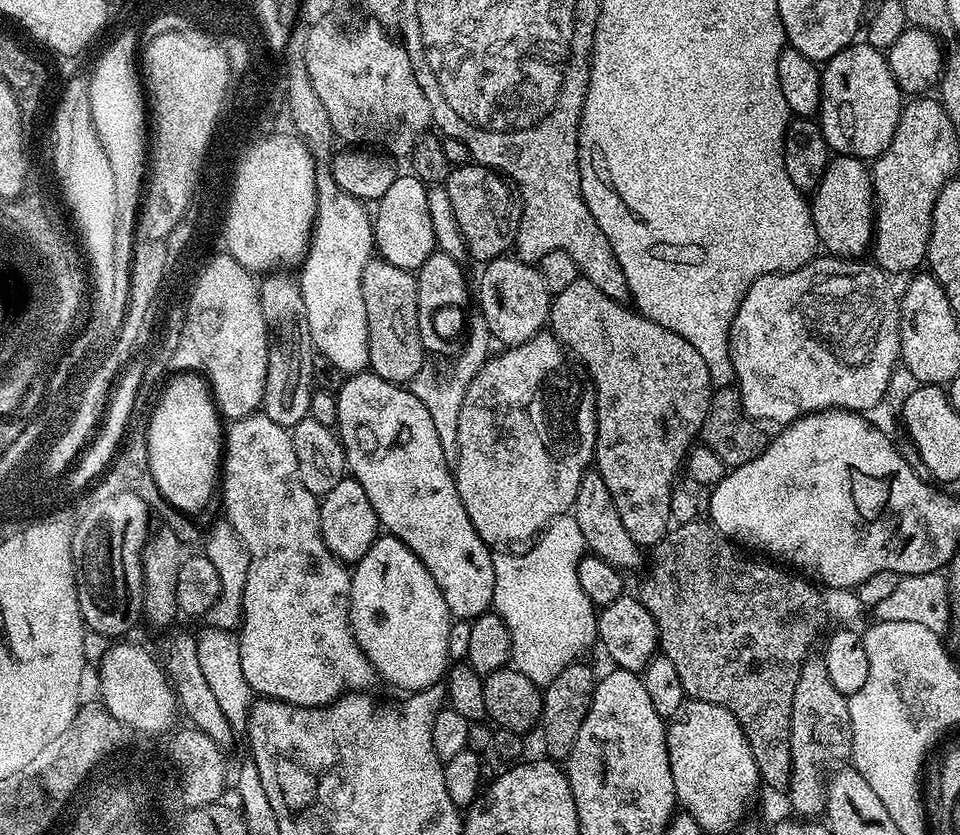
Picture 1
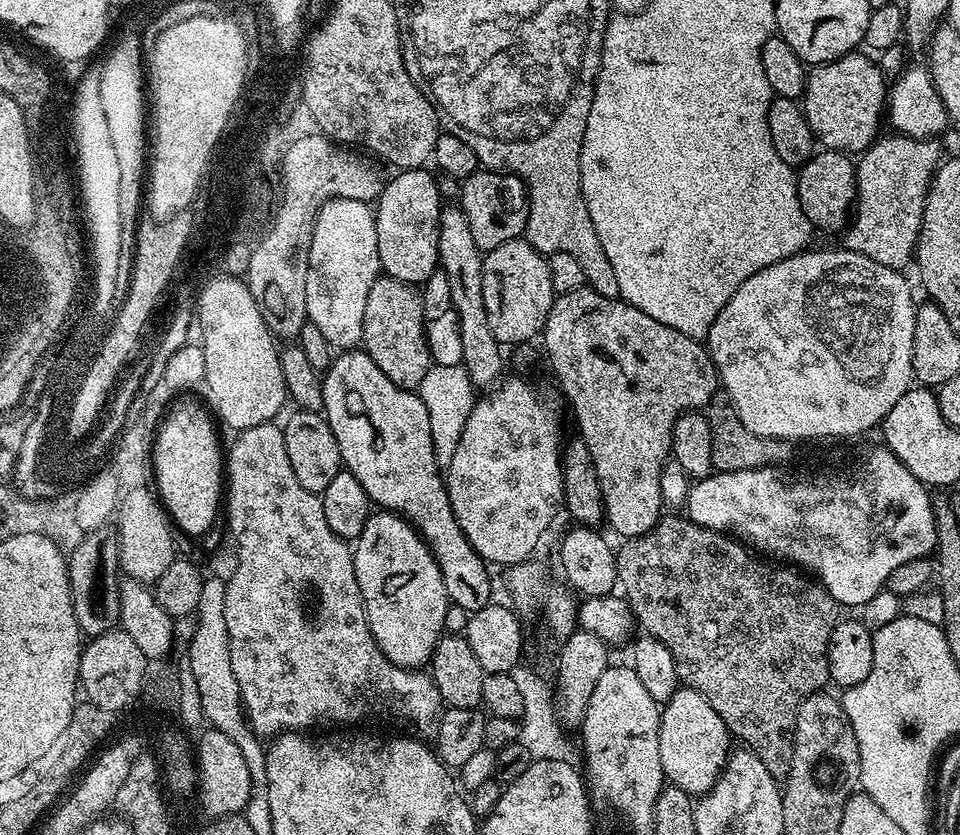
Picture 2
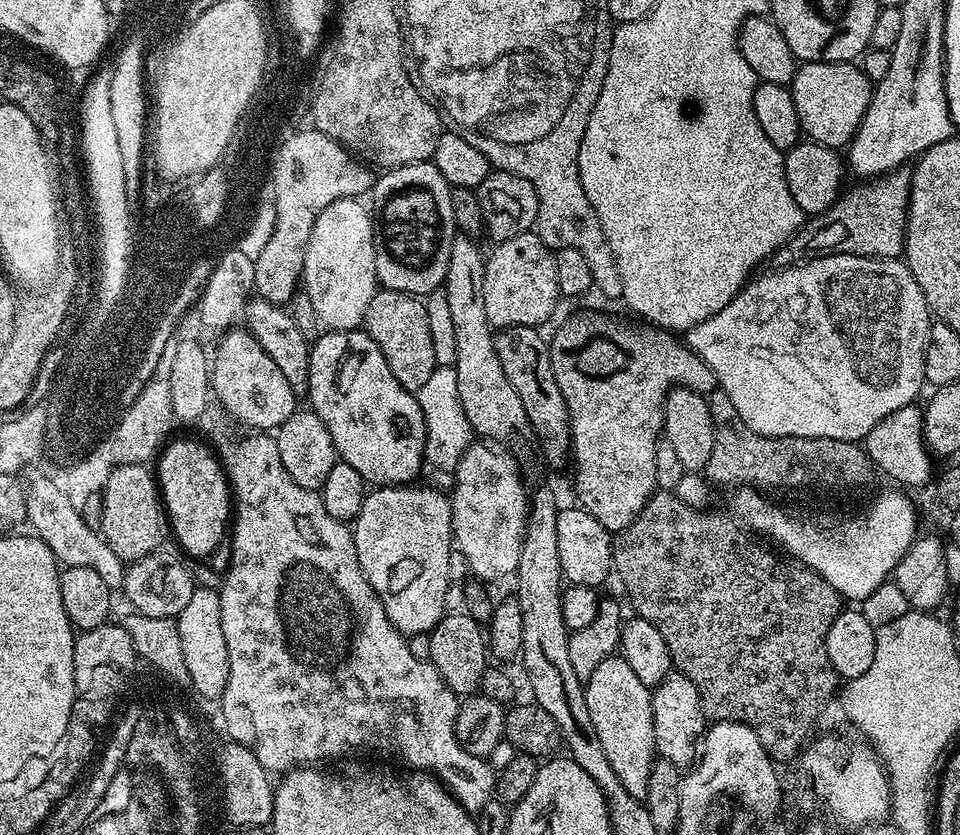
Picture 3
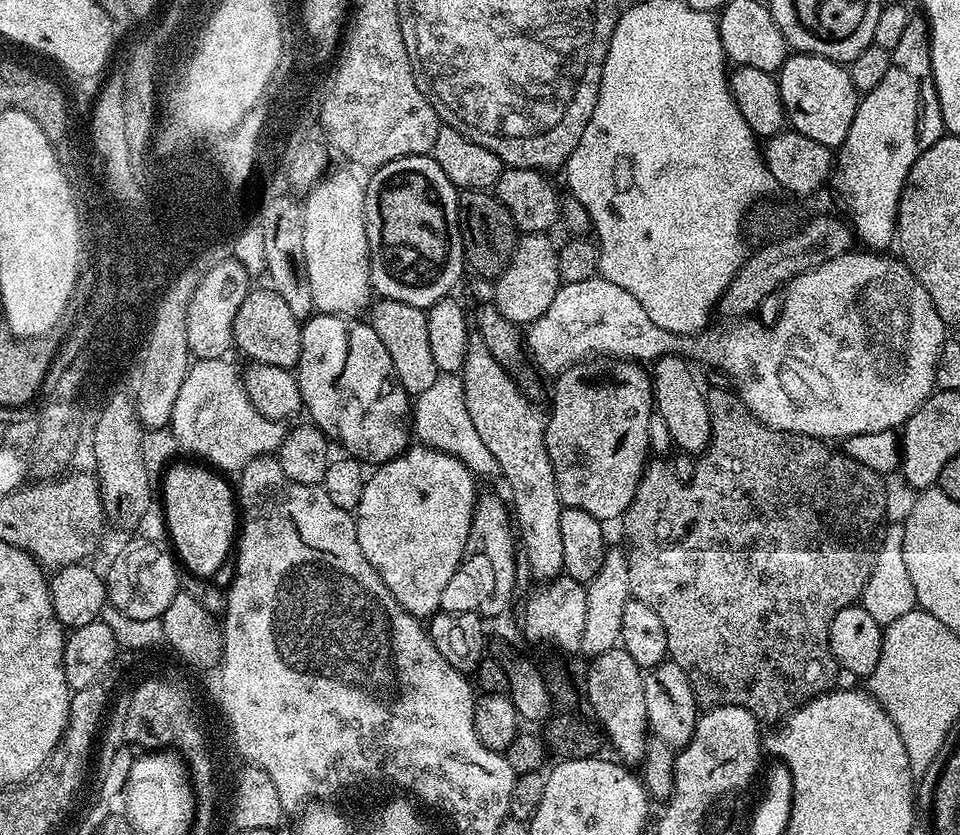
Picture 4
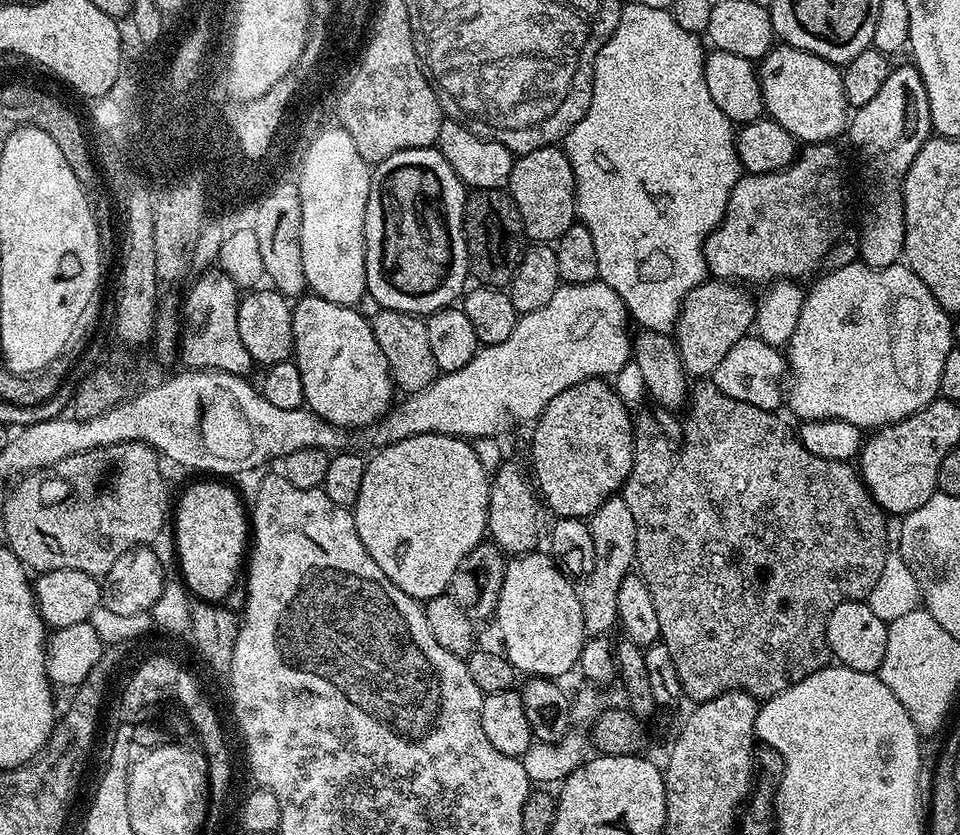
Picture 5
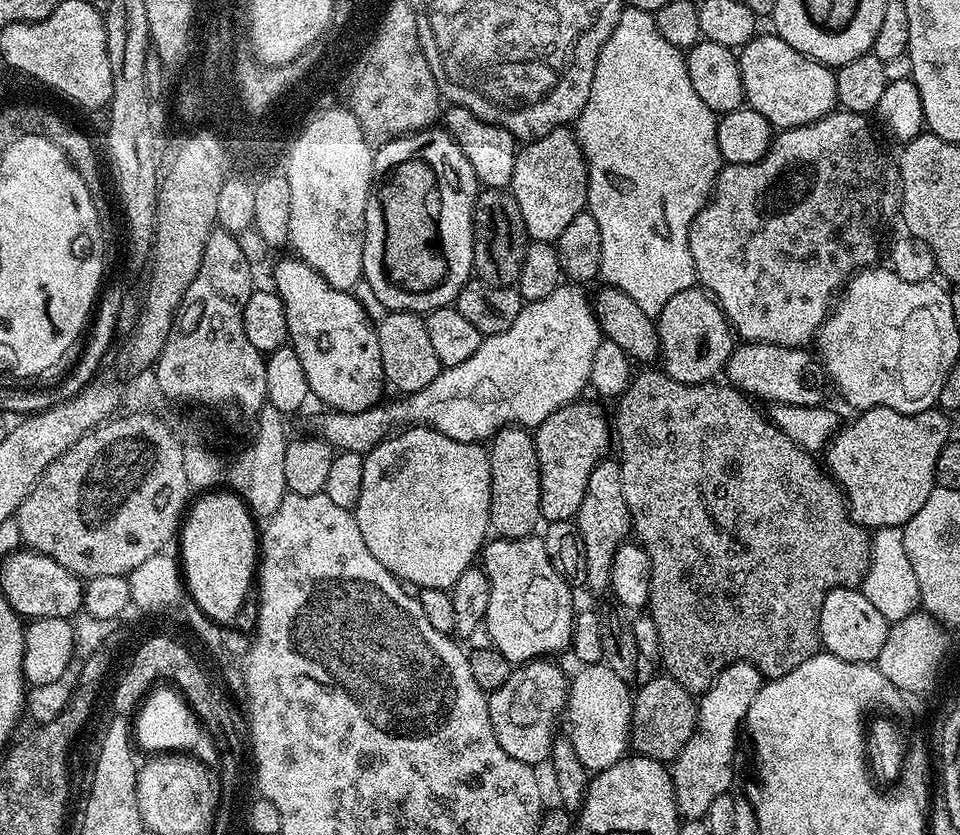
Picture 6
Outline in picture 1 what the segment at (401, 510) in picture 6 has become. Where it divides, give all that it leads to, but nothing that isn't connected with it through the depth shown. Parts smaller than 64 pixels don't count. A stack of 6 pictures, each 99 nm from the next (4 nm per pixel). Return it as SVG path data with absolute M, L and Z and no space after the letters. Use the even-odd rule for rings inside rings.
M377 535L376 541L351 569L348 624L358 646L381 681L401 688L401 693L437 687L450 667L448 639L454 617L438 590L438 582L424 563L398 538Z

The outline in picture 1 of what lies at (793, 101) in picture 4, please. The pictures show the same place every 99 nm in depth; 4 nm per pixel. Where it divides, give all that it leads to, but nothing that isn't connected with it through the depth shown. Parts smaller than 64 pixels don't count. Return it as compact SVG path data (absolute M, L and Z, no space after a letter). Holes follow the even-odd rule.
M853 42L823 65L820 81L820 111L818 123L825 142L833 153L841 156L857 156L865 162L875 161L890 146L894 130L900 121L902 93L888 65L887 55L867 42Z

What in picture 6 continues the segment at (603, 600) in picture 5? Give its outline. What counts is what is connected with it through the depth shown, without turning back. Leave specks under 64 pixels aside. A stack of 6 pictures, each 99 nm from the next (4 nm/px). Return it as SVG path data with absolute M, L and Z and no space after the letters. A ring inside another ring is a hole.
M605 458L594 466L590 474L590 482L586 482L586 494L582 498L582 506L574 517L574 523L582 534L582 542L586 546L586 578L584 584L600 592L610 585L610 574L614 566L614 554L618 546L627 541L624 534L627 517L625 515L626 498L622 498L622 482L620 466L615 459Z

